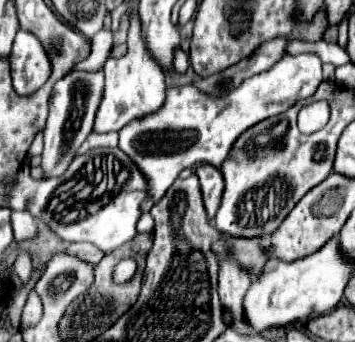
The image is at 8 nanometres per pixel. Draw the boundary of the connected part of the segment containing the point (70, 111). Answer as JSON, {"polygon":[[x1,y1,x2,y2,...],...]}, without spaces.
{"polygon":[[70,72,60,78,50,96,50,114,44,128,44,152,42,152,42,168,46,172,44,180,52,176,64,174,64,170,74,160,76,148,86,140,92,132,92,120,98,110,100,98,104,90,104,72]]}

